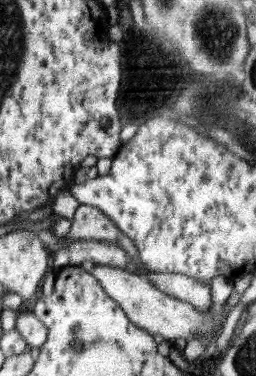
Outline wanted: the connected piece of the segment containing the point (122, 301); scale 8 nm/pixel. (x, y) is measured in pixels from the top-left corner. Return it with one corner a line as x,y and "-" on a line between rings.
85,261
81,267
98,279
102,289
122,306
126,317
135,326
148,333
155,333
156,336
160,336
163,340
173,342
176,339
181,339
181,337
186,341
191,338
211,340
213,333
221,333
221,329
223,329
221,321
227,311
221,311
221,313
217,313
212,309
198,311
190,303
179,301
177,298
170,297
169,294
162,293
147,277
123,268
97,265
93,261

